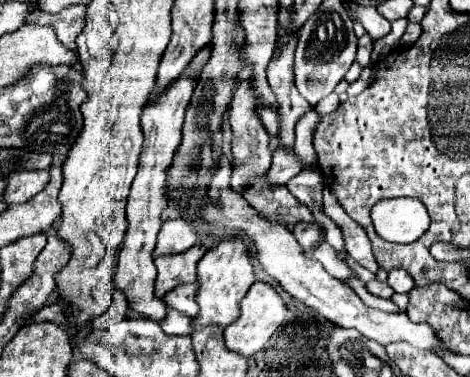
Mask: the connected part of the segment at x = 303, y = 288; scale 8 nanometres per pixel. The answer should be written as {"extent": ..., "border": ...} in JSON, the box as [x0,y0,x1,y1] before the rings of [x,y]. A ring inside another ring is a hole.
{"extent":[203,157,441,349],"border":[[[223,157],[219,161],[219,171],[215,173],[213,181],[209,183],[209,201],[207,209],[203,213],[203,219],[207,219],[215,229],[229,231],[229,229],[243,229],[253,241],[257,249],[257,257],[263,265],[263,269],[279,281],[279,285],[295,299],[303,301],[307,307],[315,309],[321,313],[327,321],[339,327],[355,327],[361,335],[367,339],[373,339],[381,345],[393,343],[393,341],[407,341],[419,349],[431,349],[431,347],[441,347],[437,341],[433,329],[425,323],[411,323],[405,313],[385,313],[381,309],[371,309],[367,307],[355,291],[345,283],[335,277],[331,277],[319,261],[311,261],[309,257],[303,257],[303,247],[297,243],[295,235],[287,231],[285,225],[271,225],[265,217],[259,217],[247,201],[231,189],[231,165]]]}

